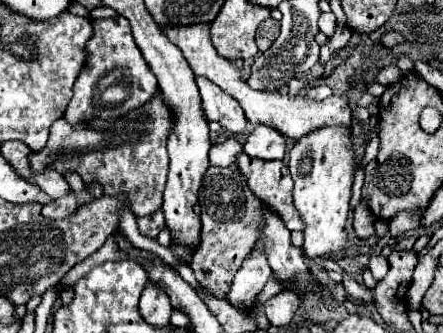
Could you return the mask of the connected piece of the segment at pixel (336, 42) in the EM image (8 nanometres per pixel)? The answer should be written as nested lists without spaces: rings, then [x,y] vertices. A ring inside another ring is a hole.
[[[339,23],[335,25],[335,33],[327,37],[327,43],[321,47],[321,61],[327,63],[331,59],[331,53],[337,49],[343,49],[351,39],[351,29],[341,27]]]

